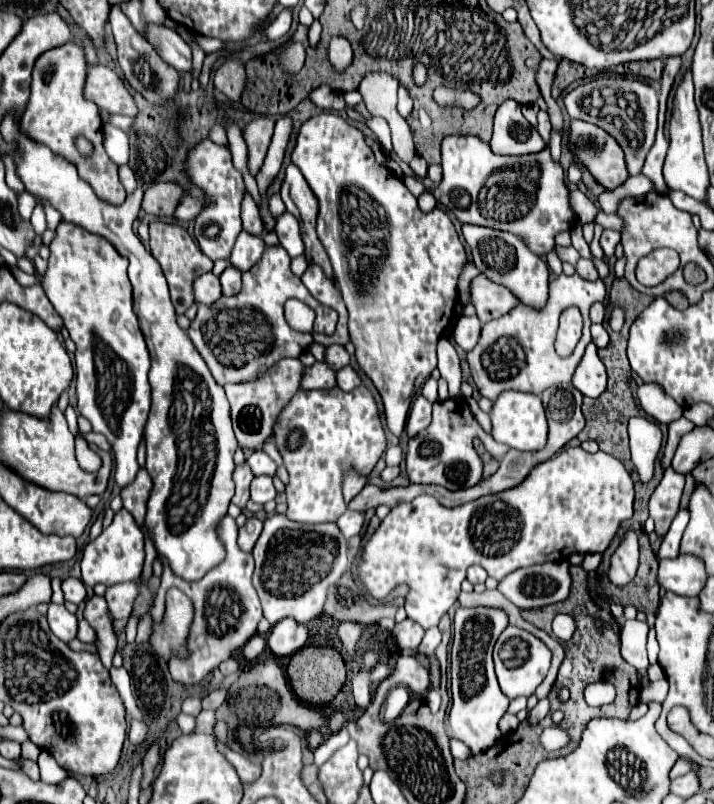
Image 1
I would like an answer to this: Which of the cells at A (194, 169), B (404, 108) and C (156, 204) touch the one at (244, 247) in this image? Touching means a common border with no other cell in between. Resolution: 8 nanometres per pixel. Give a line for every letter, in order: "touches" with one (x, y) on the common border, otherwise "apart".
A: touches (233, 245)
B: apart
C: apart

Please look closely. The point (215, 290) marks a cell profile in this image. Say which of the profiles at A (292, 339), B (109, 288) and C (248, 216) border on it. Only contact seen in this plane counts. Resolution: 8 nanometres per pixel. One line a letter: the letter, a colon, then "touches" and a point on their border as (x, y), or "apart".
A: touches (210, 303)
B: apart
C: apart

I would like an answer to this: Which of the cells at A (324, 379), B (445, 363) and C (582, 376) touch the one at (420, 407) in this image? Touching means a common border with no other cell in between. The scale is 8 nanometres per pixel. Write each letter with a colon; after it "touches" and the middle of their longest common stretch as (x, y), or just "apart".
A: apart
B: apart
C: apart

